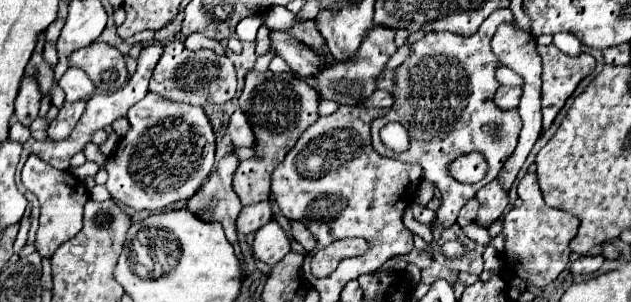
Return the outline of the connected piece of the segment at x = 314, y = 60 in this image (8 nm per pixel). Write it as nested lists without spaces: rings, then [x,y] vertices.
[[[270,31],[270,45],[276,55],[280,55],[290,69],[300,77],[312,77],[322,65],[330,65],[332,57],[326,55],[326,59],[320,59],[312,49],[298,43],[292,35],[282,31]]]

